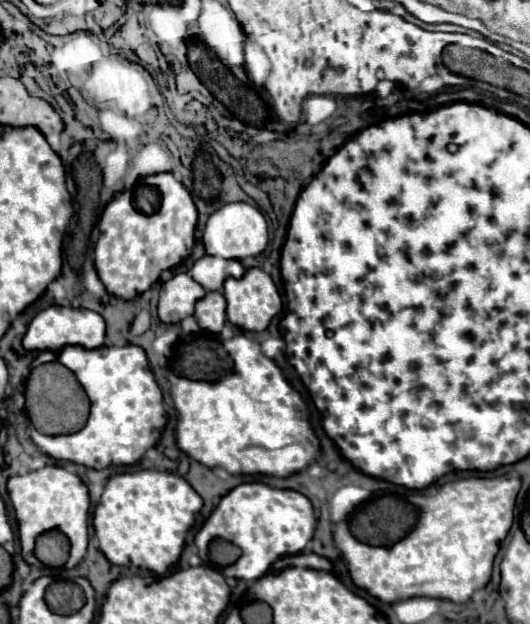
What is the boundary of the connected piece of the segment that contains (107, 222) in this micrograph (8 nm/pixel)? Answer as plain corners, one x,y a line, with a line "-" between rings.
169,172
149,176
147,186
153,186
159,192
153,214
137,210
133,206
133,194
127,190
107,204
99,224
101,236
95,246
95,268
107,292
123,300
133,300
143,294
159,280
163,270
183,262
195,244
197,208
185,186

